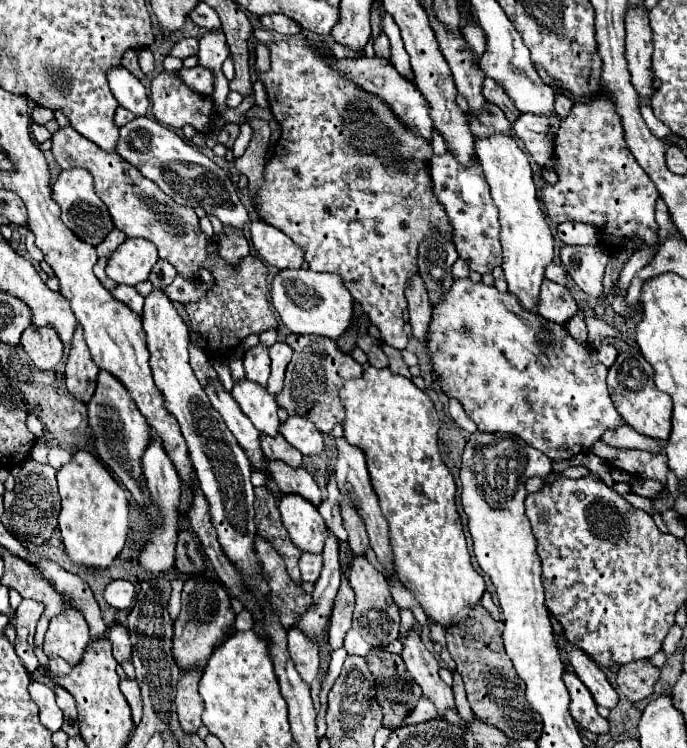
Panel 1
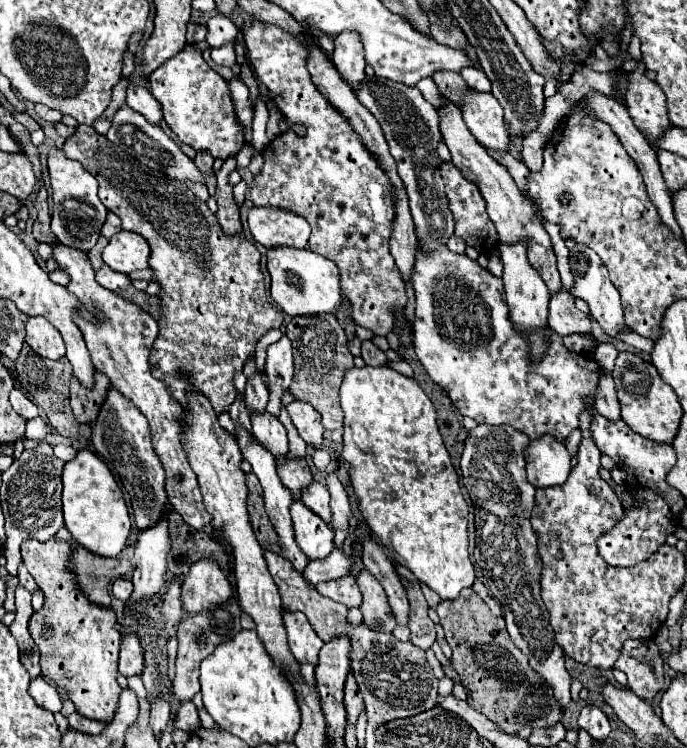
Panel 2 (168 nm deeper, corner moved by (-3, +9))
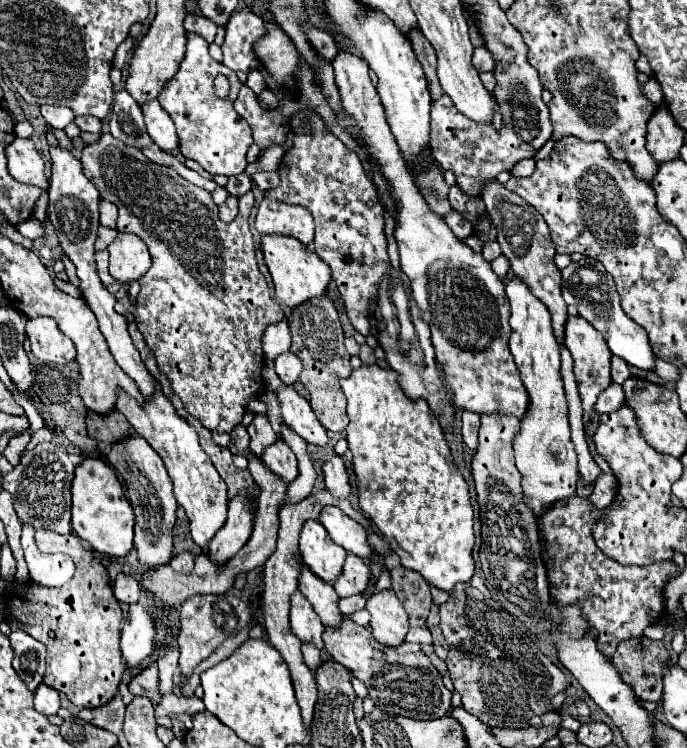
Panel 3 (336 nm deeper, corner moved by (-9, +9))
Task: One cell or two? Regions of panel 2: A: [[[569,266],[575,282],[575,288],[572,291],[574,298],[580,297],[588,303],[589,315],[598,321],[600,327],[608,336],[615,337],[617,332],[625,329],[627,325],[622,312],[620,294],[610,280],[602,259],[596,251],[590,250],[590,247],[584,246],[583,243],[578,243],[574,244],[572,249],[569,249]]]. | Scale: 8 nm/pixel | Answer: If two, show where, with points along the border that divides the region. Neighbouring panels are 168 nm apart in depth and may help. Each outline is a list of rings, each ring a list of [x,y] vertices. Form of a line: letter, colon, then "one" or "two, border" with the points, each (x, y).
A: one

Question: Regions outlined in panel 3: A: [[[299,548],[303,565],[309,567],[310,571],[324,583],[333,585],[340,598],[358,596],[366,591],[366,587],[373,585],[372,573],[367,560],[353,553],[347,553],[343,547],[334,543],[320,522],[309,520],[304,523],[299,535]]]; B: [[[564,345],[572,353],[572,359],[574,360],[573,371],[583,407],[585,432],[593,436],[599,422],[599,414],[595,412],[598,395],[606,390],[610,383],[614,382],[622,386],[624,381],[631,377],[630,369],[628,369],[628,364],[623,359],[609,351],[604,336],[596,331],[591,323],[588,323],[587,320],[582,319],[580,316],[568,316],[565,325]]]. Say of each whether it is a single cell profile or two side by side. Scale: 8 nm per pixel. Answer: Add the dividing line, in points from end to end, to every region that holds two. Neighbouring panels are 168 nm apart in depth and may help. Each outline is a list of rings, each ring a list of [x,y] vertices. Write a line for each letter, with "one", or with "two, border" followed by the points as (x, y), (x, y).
A: two, border (347, 553), (340, 574), (333, 582), (333, 585)
B: two, border (613, 355), (610, 358), (610, 377), (613, 381)

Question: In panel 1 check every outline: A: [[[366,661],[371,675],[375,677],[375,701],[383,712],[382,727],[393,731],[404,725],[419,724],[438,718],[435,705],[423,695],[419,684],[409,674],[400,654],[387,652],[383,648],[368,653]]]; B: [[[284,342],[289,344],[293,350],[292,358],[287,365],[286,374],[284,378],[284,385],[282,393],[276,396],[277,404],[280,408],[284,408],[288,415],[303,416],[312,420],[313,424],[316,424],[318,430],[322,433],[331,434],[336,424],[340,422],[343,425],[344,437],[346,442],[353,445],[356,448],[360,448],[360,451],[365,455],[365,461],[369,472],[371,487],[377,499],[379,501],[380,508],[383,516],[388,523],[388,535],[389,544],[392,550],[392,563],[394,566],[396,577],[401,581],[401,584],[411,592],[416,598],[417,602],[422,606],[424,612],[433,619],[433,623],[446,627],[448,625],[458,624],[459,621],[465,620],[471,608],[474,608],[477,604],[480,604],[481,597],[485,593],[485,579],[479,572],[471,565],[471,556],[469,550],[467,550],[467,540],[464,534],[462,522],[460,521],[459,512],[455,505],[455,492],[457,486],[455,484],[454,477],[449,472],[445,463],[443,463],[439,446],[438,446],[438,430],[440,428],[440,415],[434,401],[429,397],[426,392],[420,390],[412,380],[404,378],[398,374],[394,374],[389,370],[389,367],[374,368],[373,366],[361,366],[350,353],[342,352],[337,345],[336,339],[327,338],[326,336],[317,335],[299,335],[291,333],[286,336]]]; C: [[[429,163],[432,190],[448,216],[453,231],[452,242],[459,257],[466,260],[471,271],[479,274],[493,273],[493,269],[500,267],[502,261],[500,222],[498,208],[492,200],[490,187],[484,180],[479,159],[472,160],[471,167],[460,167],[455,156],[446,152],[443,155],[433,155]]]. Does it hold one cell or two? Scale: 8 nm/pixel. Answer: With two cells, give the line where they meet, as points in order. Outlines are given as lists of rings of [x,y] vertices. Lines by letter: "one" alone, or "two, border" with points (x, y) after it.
A: two, border (422, 694), (414, 709), (404, 719), (405, 724)
B: two, border (364, 367), (361, 375), (349, 379), (338, 391), (338, 397), (344, 412), (342, 423)
C: one

